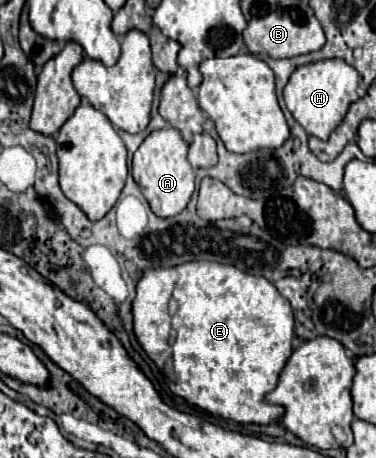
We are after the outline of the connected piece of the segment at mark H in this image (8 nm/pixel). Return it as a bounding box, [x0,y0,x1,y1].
[284,60,359,140]

